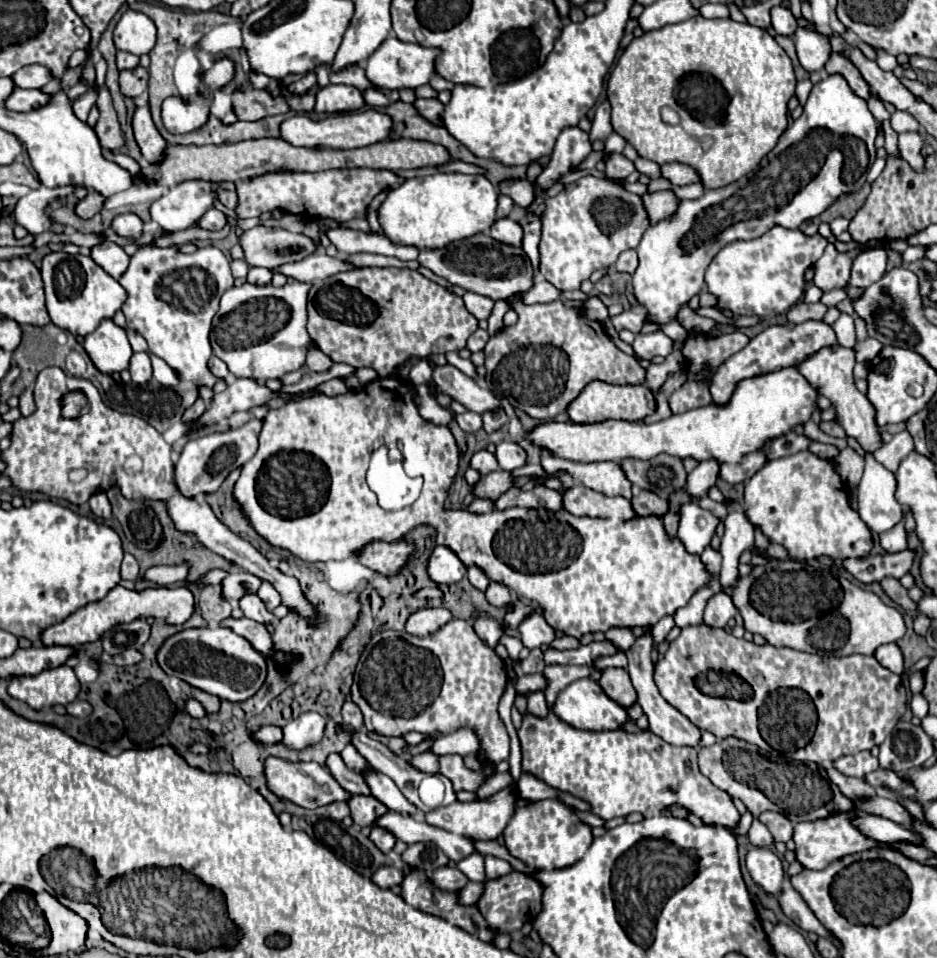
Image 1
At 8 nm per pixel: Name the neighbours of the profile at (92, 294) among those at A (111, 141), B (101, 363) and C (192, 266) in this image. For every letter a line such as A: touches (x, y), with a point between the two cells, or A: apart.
A: apart
B: touches (98, 325)
C: touches (125, 292)

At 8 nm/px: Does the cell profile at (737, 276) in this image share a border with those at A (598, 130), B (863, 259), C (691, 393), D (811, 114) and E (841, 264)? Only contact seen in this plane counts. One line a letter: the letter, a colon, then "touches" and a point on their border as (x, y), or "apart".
A: apart
B: apart
C: apart
D: touches (744, 239)
E: touches (821, 254)

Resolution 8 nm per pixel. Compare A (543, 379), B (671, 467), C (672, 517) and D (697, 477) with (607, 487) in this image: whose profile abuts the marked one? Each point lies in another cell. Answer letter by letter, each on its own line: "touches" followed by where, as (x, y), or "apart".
A: apart
B: touches (625, 475)
C: apart
D: apart

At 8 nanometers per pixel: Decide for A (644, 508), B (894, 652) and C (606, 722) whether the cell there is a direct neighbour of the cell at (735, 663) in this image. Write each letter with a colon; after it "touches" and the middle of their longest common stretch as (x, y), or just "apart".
A: apart
B: touches (885, 667)
C: apart

